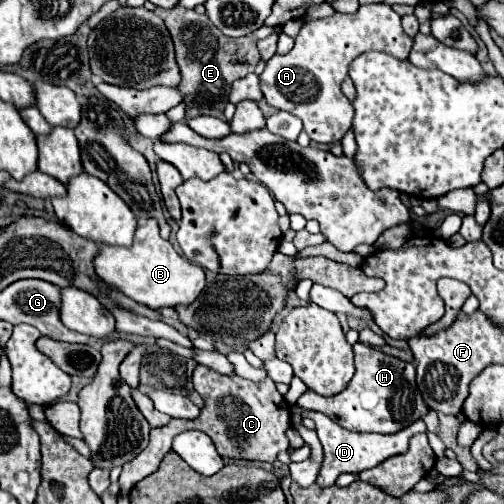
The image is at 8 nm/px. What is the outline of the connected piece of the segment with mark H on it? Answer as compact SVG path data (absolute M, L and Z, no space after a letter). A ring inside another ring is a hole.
M364 343L354 345L354 357L356 357L356 373L344 391L332 397L324 397L316 395L312 389L306 389L306 393L300 395L296 403L304 409L326 413L332 421L340 423L348 431L396 433L422 417L422 395L414 381L416 369L412 363L390 357ZM364 391L368 391L368 403Z

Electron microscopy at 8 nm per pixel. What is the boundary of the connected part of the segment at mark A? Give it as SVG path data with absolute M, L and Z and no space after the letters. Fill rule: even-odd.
M388 3L362 5L356 13L334 13L326 19L304 23L292 51L274 55L262 73L262 91L270 105L300 117L304 131L316 143L330 145L342 141L352 127L352 101L342 93L342 81L356 55L382 51L406 61L412 39L402 29L402 17Z

